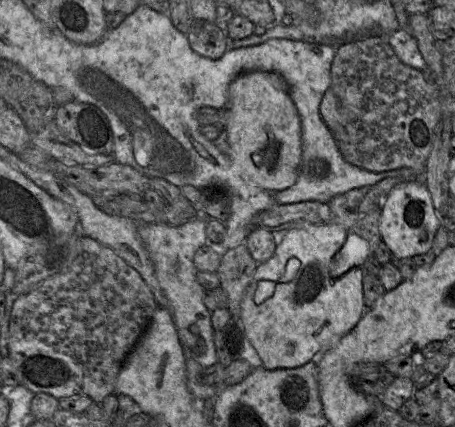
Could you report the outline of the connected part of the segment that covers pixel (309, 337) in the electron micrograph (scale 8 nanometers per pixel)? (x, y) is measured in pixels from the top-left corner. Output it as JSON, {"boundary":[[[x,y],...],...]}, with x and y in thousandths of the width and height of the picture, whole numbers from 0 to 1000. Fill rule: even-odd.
{"boundary":[[[714,522],[670,527],[626,543],[604,543],[611,553],[600,600],[567,618],[527,712],[523,752],[536,789],[567,827],[576,857],[589,867],[651,862],[684,845],[699,824],[732,815],[791,752],[804,717],[798,689],[796,625],[778,625],[745,653],[725,646],[725,623],[765,562],[769,541],[754,529]]]}

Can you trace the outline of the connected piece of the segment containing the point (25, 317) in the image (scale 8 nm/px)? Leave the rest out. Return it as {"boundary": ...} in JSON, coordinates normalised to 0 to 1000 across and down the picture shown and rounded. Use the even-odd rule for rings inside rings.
{"boundary":[[[182,550],[154,583],[152,621],[119,646],[84,663],[62,684],[35,696],[26,717],[20,752],[18,836],[29,850],[40,899],[57,906],[75,923],[95,918],[127,937],[141,930],[187,925],[200,932],[207,944],[220,946],[235,925],[253,918],[255,890],[273,843],[325,763],[345,717],[336,686],[295,628],[284,623],[240,578]]]}

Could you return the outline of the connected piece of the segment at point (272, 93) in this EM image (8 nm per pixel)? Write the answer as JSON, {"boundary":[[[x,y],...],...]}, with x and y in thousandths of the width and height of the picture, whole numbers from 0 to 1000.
{"boundary":[[[598,166],[530,171],[503,201],[499,253],[499,361],[516,393],[552,429],[596,452],[646,433],[664,368],[662,283],[622,187]]]}

